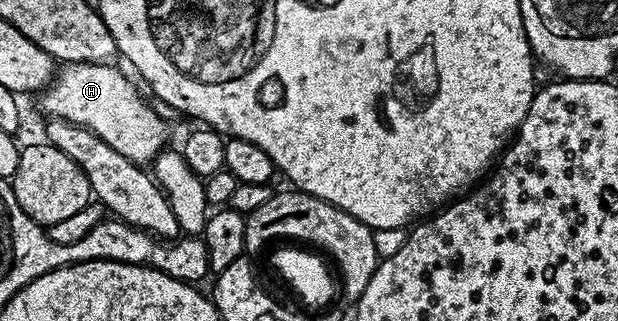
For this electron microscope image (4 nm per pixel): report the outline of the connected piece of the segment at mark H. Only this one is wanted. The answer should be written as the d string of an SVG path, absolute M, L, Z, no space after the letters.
M109 63L102 64L68 64L59 71L51 86L43 93L42 106L47 115L59 120L70 121L72 124L82 125L98 134L114 150L123 157L130 158L136 164L144 166L146 162L155 161L156 157L165 149L167 121L157 114L155 107L146 104L133 84L116 68Z

